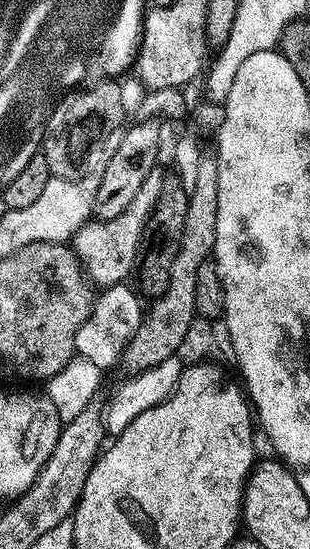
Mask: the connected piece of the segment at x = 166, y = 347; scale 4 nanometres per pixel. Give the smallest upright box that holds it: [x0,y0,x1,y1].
[123,155,218,372]

